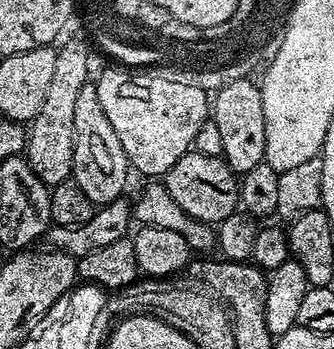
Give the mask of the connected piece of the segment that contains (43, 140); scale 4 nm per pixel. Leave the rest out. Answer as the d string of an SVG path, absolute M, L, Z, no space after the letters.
M65 40L56 49L54 76L42 111L30 122L26 129L26 160L29 167L42 179L46 186L54 186L69 180L74 167L74 110L82 87L90 83L88 77L88 49L83 40Z

